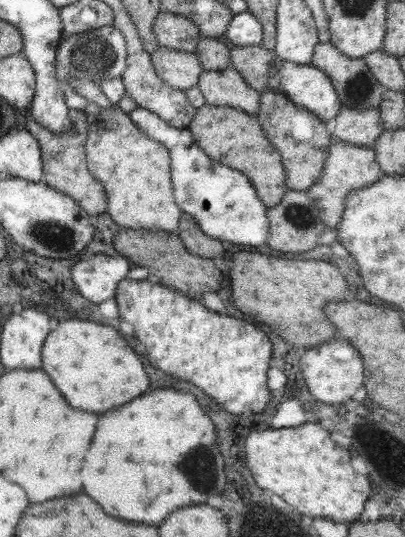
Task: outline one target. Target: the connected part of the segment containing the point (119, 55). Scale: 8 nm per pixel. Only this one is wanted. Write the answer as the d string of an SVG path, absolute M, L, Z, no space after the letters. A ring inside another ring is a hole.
M113 25L100 26L98 29L93 28L85 32L77 32L73 36L64 36L55 50L55 79L57 85L63 93L65 105L70 109L82 110L87 104L87 100L81 97L75 90L66 82L66 76L76 77L82 81L88 80L94 84L103 83L109 79L121 78L125 71L125 40L123 35Z

